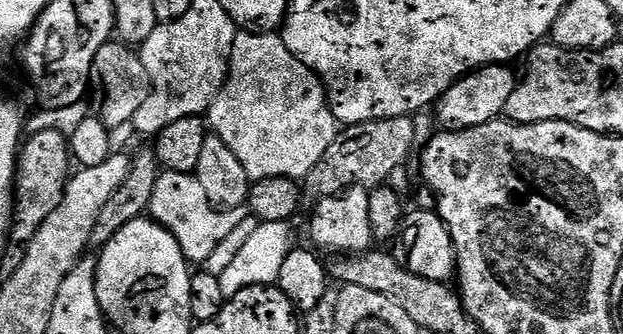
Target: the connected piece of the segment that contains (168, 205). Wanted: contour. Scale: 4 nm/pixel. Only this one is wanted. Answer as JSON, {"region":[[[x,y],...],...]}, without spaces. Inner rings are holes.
{"region":[[[161,171],[158,186],[154,186],[154,198],[150,209],[151,219],[174,234],[182,254],[193,265],[203,265],[214,254],[218,244],[250,214],[247,207],[218,209],[206,196],[206,189],[195,175],[186,172]]]}

